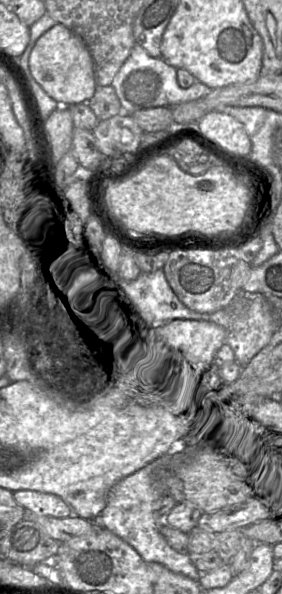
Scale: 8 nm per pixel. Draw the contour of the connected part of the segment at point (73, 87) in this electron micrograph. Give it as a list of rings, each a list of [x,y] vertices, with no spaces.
[[[56,23],[36,42],[29,59],[32,76],[60,106],[87,103],[97,84],[94,62],[84,41],[66,26]]]

